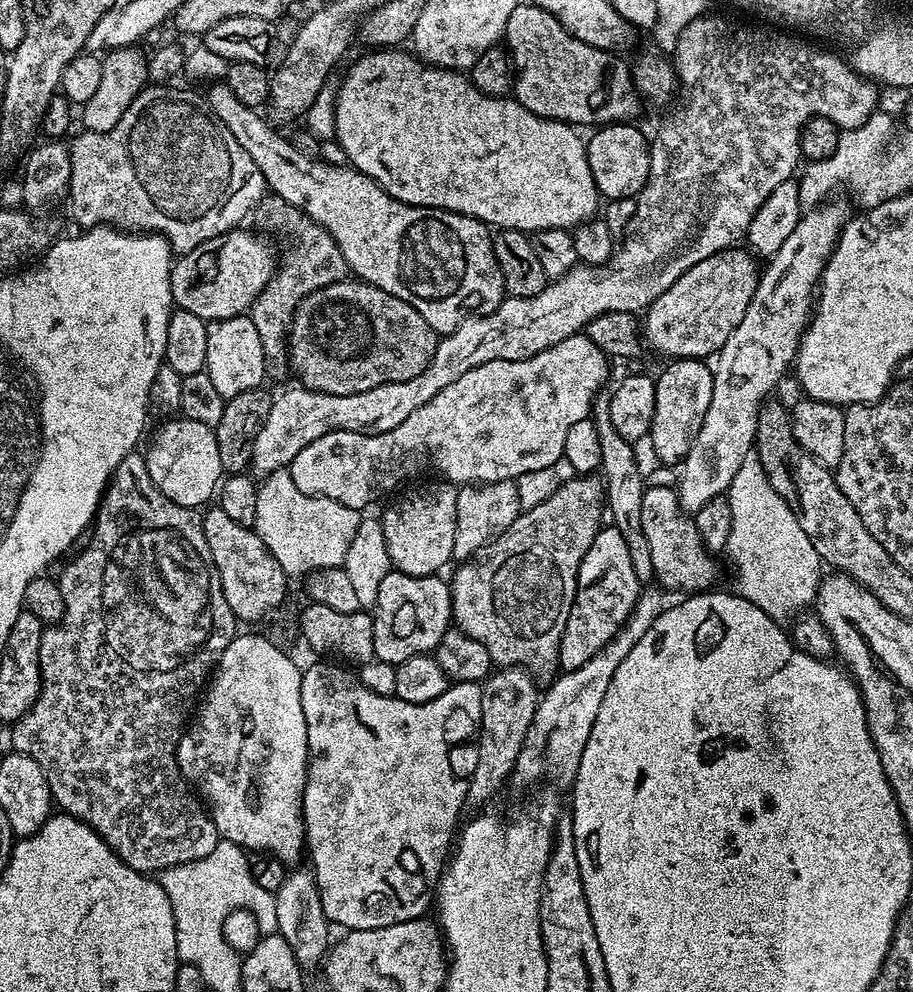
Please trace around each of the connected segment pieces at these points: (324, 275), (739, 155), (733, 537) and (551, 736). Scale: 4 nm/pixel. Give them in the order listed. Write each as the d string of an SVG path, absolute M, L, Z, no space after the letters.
M273 199L272 212L280 216L276 224L292 239L292 245L282 252L276 273L272 281L258 294L252 304L250 315L254 322L254 330L258 330L258 339L262 342L264 367L267 375L280 380L289 375L289 328L295 318L298 305L308 295L332 283L343 281L349 275L350 269L346 258L342 258L342 250L334 242L334 238L324 229L322 224L316 224L311 218L291 208L285 200Z
M705 14L692 20L681 30L674 51L674 76L678 81L679 87L680 84L684 87L684 92L688 97L684 100L684 108L678 109L657 130L656 140L654 136L651 141L650 170L648 171L644 188L635 197L636 212L628 224L626 235L620 240L622 241L621 244L619 241L618 247L613 251L612 257L606 263L577 263L569 268L563 276L559 276L556 280L549 282L542 290L542 294L534 294L530 298L508 296L501 300L500 305L490 314L469 316L461 319L460 325L454 331L439 337L434 356L430 359L426 370L423 370L422 374L419 374L416 378L411 378L410 381L390 382L386 385L375 386L375 388L370 390L364 390L358 394L312 392L303 386L286 389L281 396L277 395L273 399L270 406L270 414L266 414L266 418L261 422L258 434L254 438L251 471L256 471L257 474L255 473L255 475L263 478L269 476L272 472L277 472L279 468L288 468L292 463L292 459L298 454L298 450L310 446L310 442L314 442L314 438L322 438L322 434L327 432L361 432L362 434L373 436L374 434L382 434L386 430L394 430L394 426L400 426L414 410L418 410L418 406L422 406L430 398L434 398L434 394L438 394L438 390L446 390L446 386L450 386L450 382L458 382L458 378L462 378L462 374L466 374L469 370L474 370L474 366L482 366L486 362L494 362L495 360L525 360L534 354L542 354L542 350L550 350L550 346L558 346L558 342L583 333L587 329L589 322L594 318L598 318L598 314L610 314L611 312L643 313L656 301L658 294L670 290L670 286L674 286L674 282L678 282L678 278L682 278L682 274L686 274L686 270L690 270L690 266L698 266L698 262L702 262L702 258L710 258L722 250L733 247L739 241L736 239L739 236L741 239L747 233L754 214L758 214L758 206L762 206L762 202L766 202L766 198L770 198L770 190L774 190L774 186L778 186L783 180L793 179L794 173L792 171L795 170L796 163L800 160L800 151L802 151L800 132L808 120L815 116L821 116L822 118L828 118L840 130L847 130L856 128L862 122L866 122L866 118L870 118L872 113L877 111L878 108L878 104L876 104L877 85L865 76L859 76L843 55L835 56L834 53L827 52L824 48L815 48L814 45L807 44L804 40L799 40L796 37L799 35L796 34L785 34L780 30L768 31L772 32L763 32L760 28L743 28L740 24L731 24L730 21L723 20L720 16L712 16L712 14Z
M754 448L742 458L726 499L732 521L725 553L734 566L737 593L758 606L772 620L789 621L803 609L804 604L811 605L815 601L822 579L822 561L805 530L799 526L797 516L770 486Z
M645 587L616 637L602 646L590 662L561 671L551 681L553 684L543 689L534 710L534 722L530 722L530 730L526 730L522 750L516 759L514 780L520 784L540 784L560 772L561 786L564 790L571 789L578 774L578 762L582 762L582 750L586 750L590 730L594 730L594 718L598 718L598 706L602 706L602 698L606 698L606 690L610 690L610 678L614 678L614 670L622 666L622 658L634 650L638 638L642 638L642 634L646 634L646 630L650 630L650 626L654 626L654 622L664 613L666 601L663 595L665 593L659 587Z

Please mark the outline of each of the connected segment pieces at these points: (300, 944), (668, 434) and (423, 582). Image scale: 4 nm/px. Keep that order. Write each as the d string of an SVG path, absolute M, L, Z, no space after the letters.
M304 866L291 869L274 895L277 933L290 946L301 969L308 970L314 967L317 969L329 950L331 938L328 932L330 925L322 908L315 873Z
M703 359L672 360L669 368L661 376L655 377L654 418L652 419L652 452L664 466L676 466L690 450L702 418L706 418L706 409L710 407L710 394L714 394L711 367Z
M395 570L382 578L372 616L375 659L397 665L435 650L453 623L452 589L447 579L440 578L436 574L414 577Z

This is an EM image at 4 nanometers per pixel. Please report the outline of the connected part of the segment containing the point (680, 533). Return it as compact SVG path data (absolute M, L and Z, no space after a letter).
M645 487L642 498L642 530L646 534L652 570L661 589L680 594L699 594L713 587L717 557L709 552L693 521L680 507L680 497L672 488Z

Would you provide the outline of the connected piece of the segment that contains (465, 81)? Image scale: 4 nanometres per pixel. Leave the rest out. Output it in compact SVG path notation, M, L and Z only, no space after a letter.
M372 50L369 51L369 56L364 56L348 73L344 76L344 81L339 81L338 91L336 94L336 134L334 137L335 143L340 143L342 151L348 155L347 163L351 167L358 169L362 174L366 174L376 184L381 184L387 192L389 192L396 200L401 200L407 204L413 204L419 208L441 208L447 212L457 212L463 216L469 216L475 220L480 220L482 223L491 226L493 229L499 230L501 228L509 228L510 230L518 230L525 234L531 234L534 232L541 232L542 230L550 230L551 228L567 228L569 230L575 230L580 227L581 224L586 224L593 219L601 211L602 197L600 192L594 186L591 174L588 173L588 157L586 155L586 140L582 135L579 136L577 129L570 124L564 124L560 120L547 120L542 118L538 114L534 114L530 110L526 110L526 106L522 106L517 102L515 98L509 98L508 96L487 96L479 92L472 84L471 79L463 71L453 70L451 68L434 68L430 64L425 64L423 60L417 58L411 51L405 50Z

